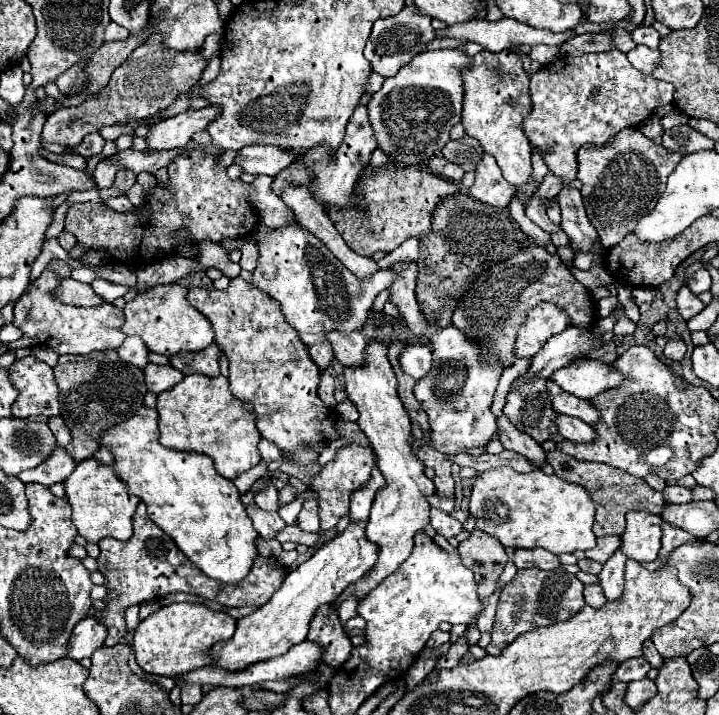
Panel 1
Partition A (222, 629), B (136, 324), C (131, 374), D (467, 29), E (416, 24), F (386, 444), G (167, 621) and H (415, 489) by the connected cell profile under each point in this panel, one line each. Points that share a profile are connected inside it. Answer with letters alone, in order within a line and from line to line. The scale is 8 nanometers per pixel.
A G
B
C
D
E
F H

